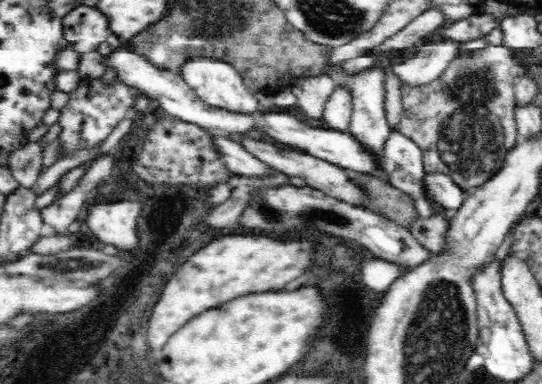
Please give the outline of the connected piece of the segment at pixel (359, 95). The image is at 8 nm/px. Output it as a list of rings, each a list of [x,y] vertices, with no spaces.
[[[383,65],[374,66],[361,71],[355,75],[342,75],[340,66],[324,69],[324,73],[331,76],[336,85],[347,86],[353,94],[352,116],[347,132],[353,136],[354,142],[373,156],[376,165],[384,169],[385,165],[385,143],[389,141],[389,135],[393,128],[389,126],[384,110],[384,68]]]

